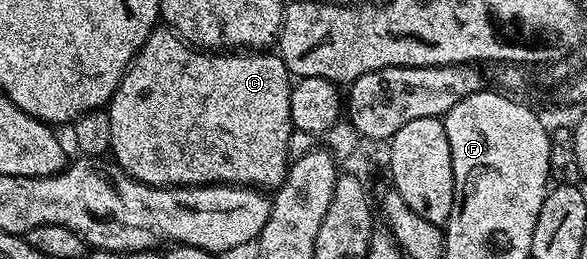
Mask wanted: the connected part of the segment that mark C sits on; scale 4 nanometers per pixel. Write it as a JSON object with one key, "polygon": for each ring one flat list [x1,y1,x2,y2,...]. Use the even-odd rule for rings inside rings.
{"polygon":[[154,27,123,74,107,105,111,122,111,156,139,182,156,188,202,184,239,184,276,190,285,181,291,157,291,73,280,55,218,54,186,44,172,28]]}

